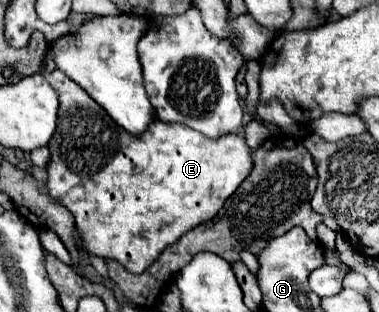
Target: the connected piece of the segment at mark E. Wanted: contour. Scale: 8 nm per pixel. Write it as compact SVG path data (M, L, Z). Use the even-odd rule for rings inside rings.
M58 69L48 73L48 83L60 95L58 127L52 141L48 141L48 195L74 215L76 231L88 253L102 259L114 259L132 273L146 271L168 245L180 239L182 233L212 219L252 169L252 151L244 137L236 133L212 141L186 125L152 121L140 137L132 137L132 133L116 125L78 83Z

